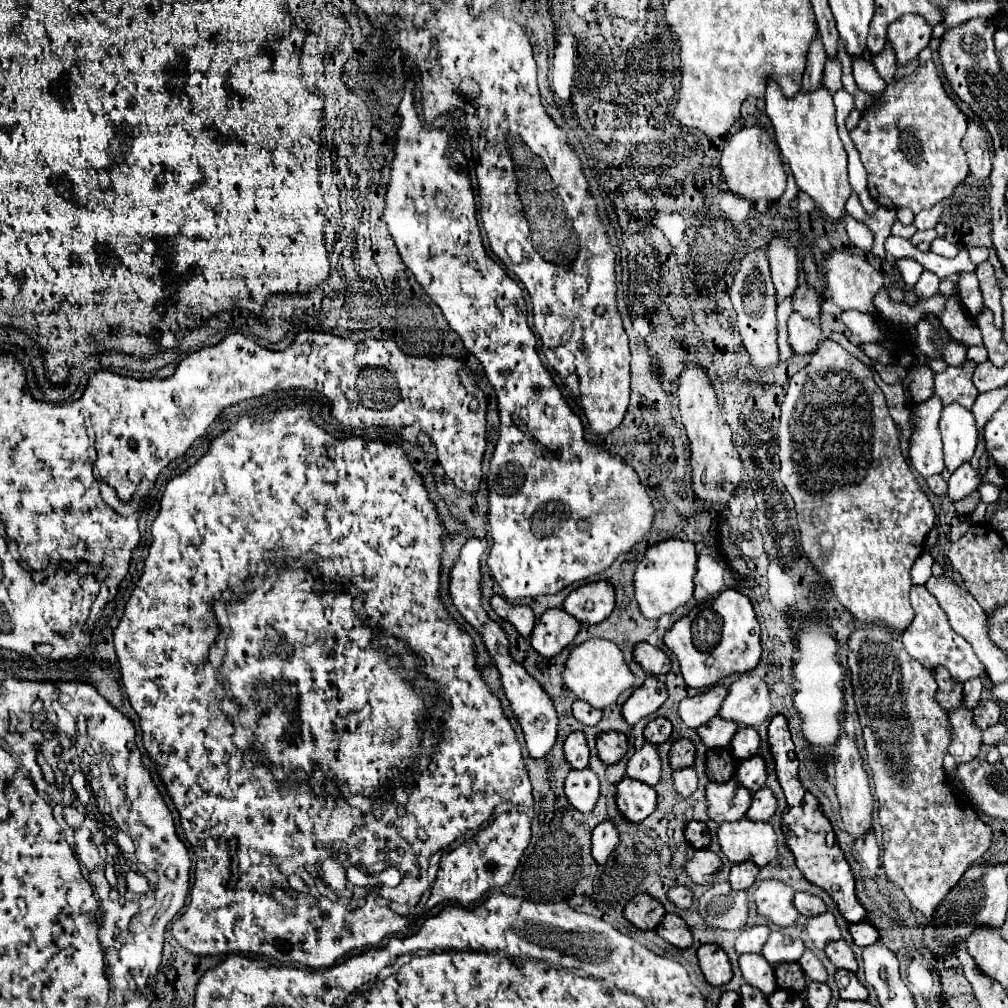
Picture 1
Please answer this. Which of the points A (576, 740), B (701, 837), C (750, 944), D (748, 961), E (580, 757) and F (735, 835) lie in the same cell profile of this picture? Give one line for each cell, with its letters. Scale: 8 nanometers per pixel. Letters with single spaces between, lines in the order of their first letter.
A E
B
C
D
F

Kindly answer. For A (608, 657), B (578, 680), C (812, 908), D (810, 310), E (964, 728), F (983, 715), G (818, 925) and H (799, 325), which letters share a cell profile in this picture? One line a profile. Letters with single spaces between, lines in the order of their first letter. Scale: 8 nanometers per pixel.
A B
C
D
E
F
G
H

